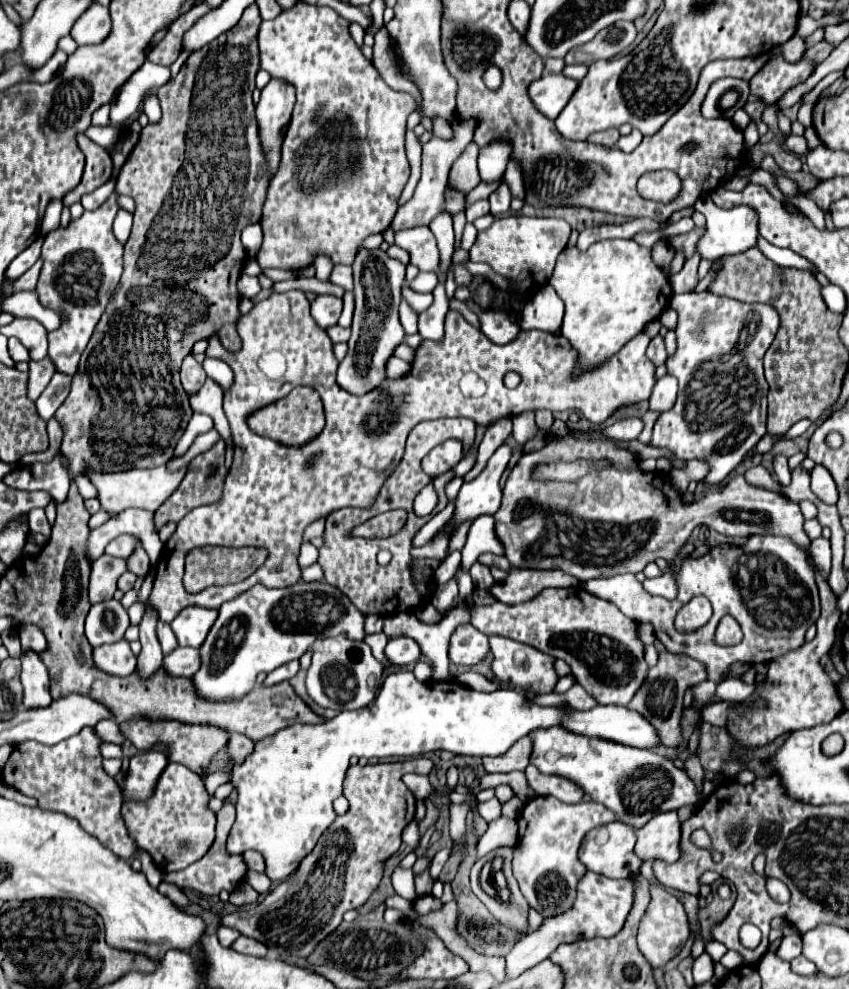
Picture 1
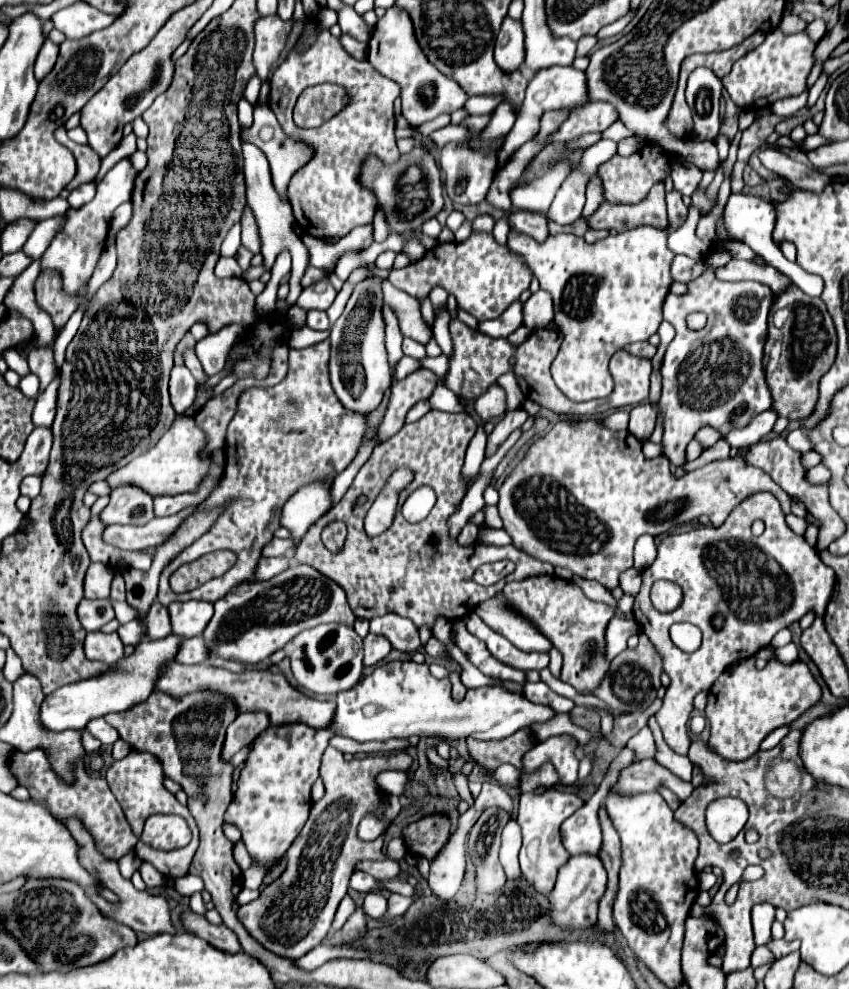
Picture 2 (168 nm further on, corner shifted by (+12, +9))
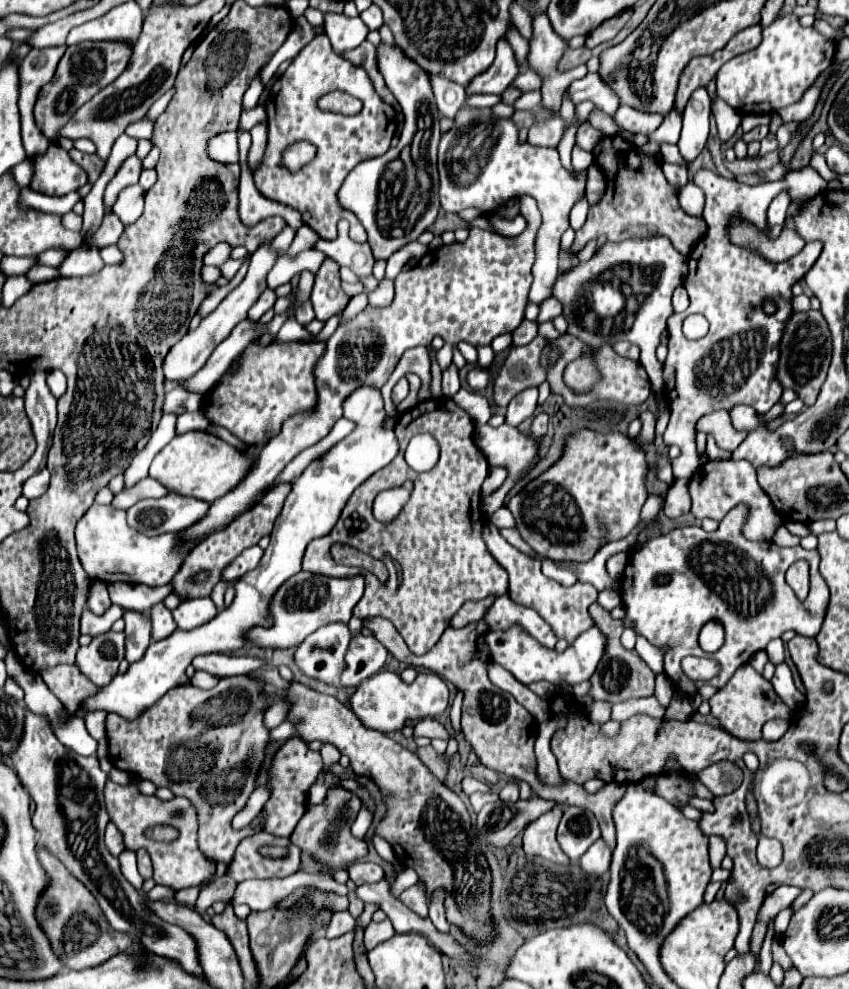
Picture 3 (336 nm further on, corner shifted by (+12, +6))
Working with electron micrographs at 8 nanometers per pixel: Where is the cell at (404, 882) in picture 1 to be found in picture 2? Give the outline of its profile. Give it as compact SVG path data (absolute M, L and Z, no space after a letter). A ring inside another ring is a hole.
M383 858L383 860L375 860L375 862L365 860L357 866L357 870L363 870L363 872L367 872L373 878L379 878L379 880L391 880L399 874L401 866L399 866L399 862L395 862L391 858Z

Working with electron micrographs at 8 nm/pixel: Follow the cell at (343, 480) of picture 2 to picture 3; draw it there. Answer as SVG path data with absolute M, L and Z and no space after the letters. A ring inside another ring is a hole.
M381 279L377 289L369 293L369 305L371 307L385 307L393 301L393 281L391 279Z

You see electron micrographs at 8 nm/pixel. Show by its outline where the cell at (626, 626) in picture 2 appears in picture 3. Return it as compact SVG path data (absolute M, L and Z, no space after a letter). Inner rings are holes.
M511 627L511 631L489 631L487 633L491 659L499 663L501 667L505 667L523 685L529 685L533 681L549 681L553 685L559 685L559 683L577 685L577 683L589 681L591 675L595 673L601 653L605 651L605 643L601 641L605 641L601 633L595 627L591 627L587 633L583 633L575 641L575 645L569 645L565 651L559 653L555 649L543 647L537 639L531 639L531 635L523 631L523 627Z

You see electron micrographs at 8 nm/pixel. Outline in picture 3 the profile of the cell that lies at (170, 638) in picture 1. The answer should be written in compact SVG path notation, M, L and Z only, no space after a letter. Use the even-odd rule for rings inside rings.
M163 603L153 605L153 609L151 609L151 623L153 623L153 641L165 639L167 635L171 635L177 629L171 611Z

